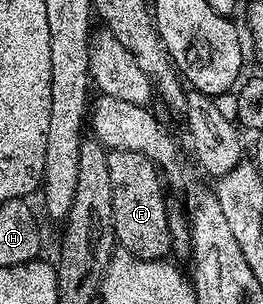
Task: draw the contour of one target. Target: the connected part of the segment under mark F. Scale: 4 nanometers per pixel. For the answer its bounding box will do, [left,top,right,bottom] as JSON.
[107,151,171,260]

